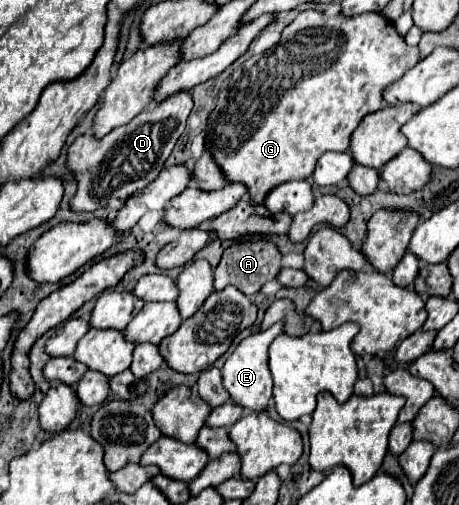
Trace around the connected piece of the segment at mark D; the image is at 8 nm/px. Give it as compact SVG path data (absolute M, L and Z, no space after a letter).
M179 93L179 95L169 97L169 101L163 101L163 103L157 103L153 107L145 109L143 113L133 117L133 121L113 129L103 139L95 139L93 135L77 137L75 143L67 149L67 161L65 161L67 169L73 173L73 177L77 181L77 191L75 191L73 199L69 201L69 209L75 211L75 213L97 211L97 209L107 207L109 199L127 199L127 197L135 195L137 191L145 189L149 185L149 181L155 181L157 175L163 171L165 161L169 159L179 135L183 133L185 121L187 121L191 109L193 109L191 95L189 93Z

